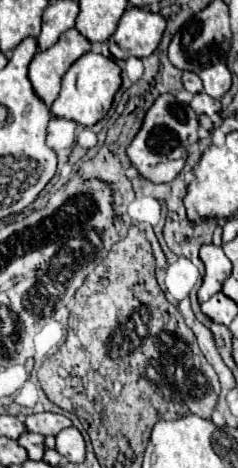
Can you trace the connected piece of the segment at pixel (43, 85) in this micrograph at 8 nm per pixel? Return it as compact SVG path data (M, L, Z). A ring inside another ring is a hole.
M76 28L66 30L54 46L48 50L42 50L34 56L30 62L30 82L36 90L36 94L50 106L58 92L60 92L60 80L66 74L66 70L86 52L92 50L92 42L86 40Z

